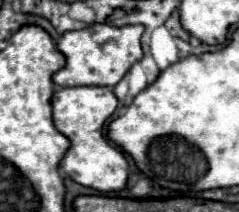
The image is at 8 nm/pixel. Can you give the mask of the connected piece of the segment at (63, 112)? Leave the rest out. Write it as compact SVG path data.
M74 86L60 88L52 96L54 126L70 140L70 148L60 162L60 170L70 180L98 192L118 192L128 182L128 162L118 146L104 136L104 124L116 110L118 100L108 86Z

